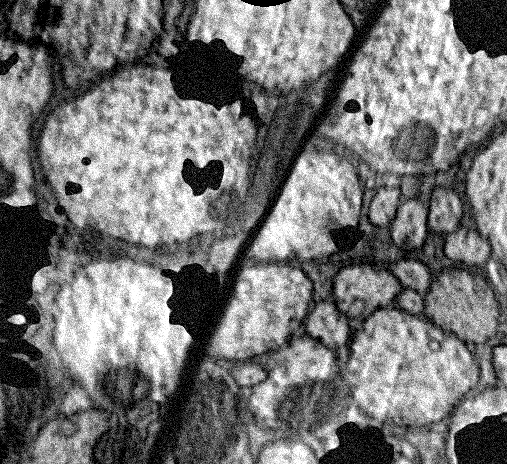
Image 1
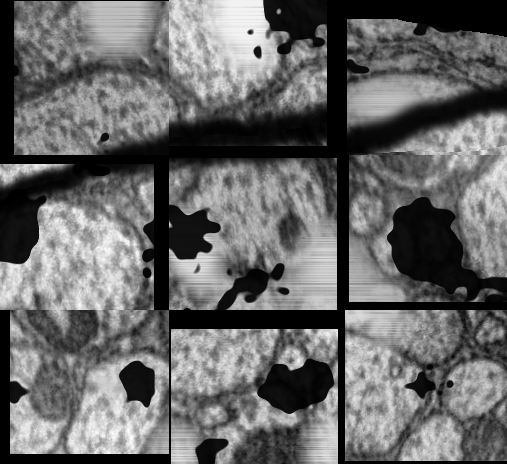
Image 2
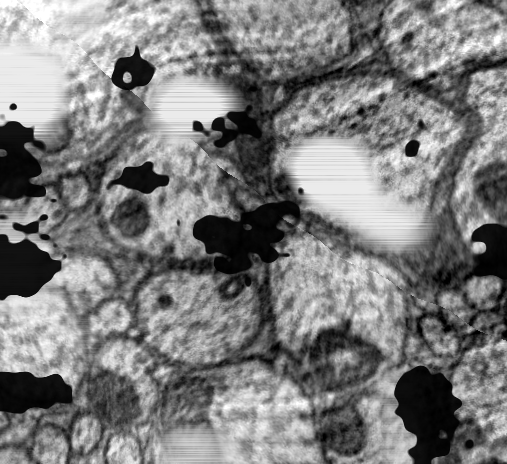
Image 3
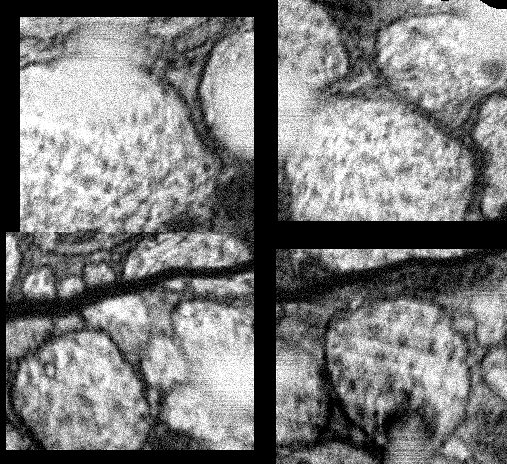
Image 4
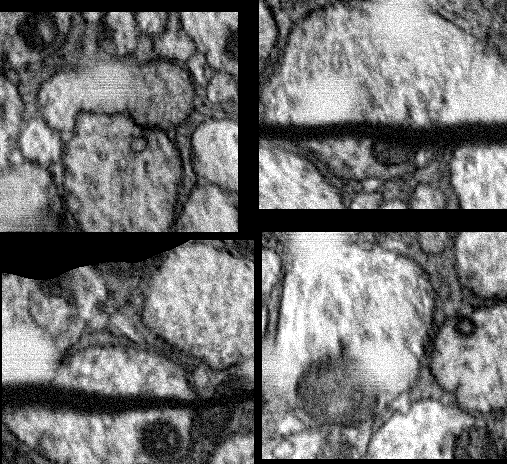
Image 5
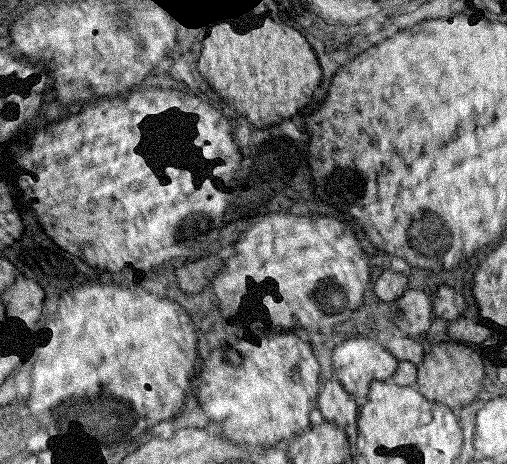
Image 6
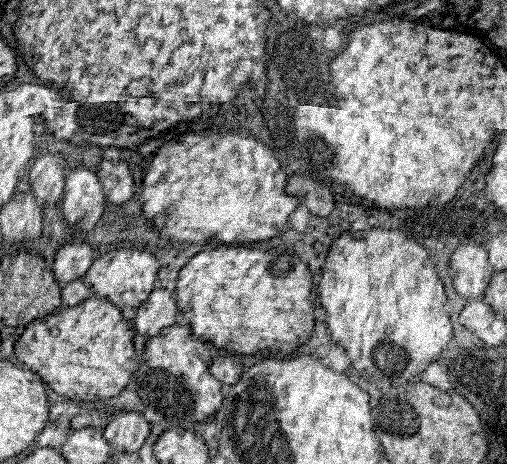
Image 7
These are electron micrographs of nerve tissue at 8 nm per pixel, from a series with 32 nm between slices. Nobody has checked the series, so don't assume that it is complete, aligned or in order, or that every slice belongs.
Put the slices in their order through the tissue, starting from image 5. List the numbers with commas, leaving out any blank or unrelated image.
5, 6, 3, 2, 4, 1, 7

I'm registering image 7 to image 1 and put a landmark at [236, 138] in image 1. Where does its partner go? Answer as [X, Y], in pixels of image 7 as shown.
[353, 79]

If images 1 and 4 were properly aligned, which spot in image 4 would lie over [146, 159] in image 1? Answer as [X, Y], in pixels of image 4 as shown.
[384, 189]

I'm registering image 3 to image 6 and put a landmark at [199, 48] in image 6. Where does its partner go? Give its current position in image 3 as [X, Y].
[353, 32]

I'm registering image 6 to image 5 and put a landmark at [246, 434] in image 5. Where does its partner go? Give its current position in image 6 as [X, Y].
[285, 214]

